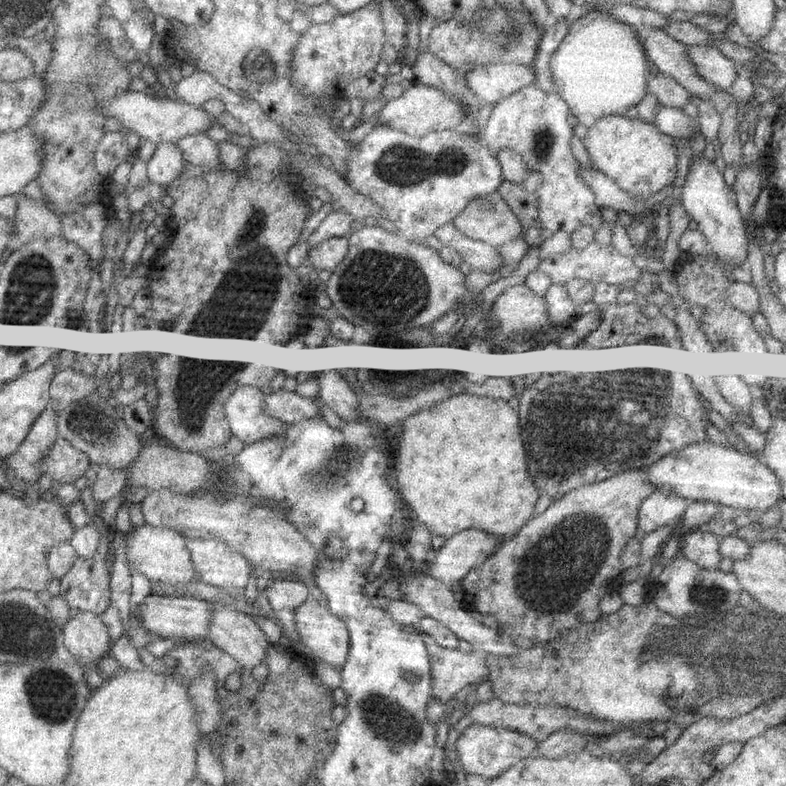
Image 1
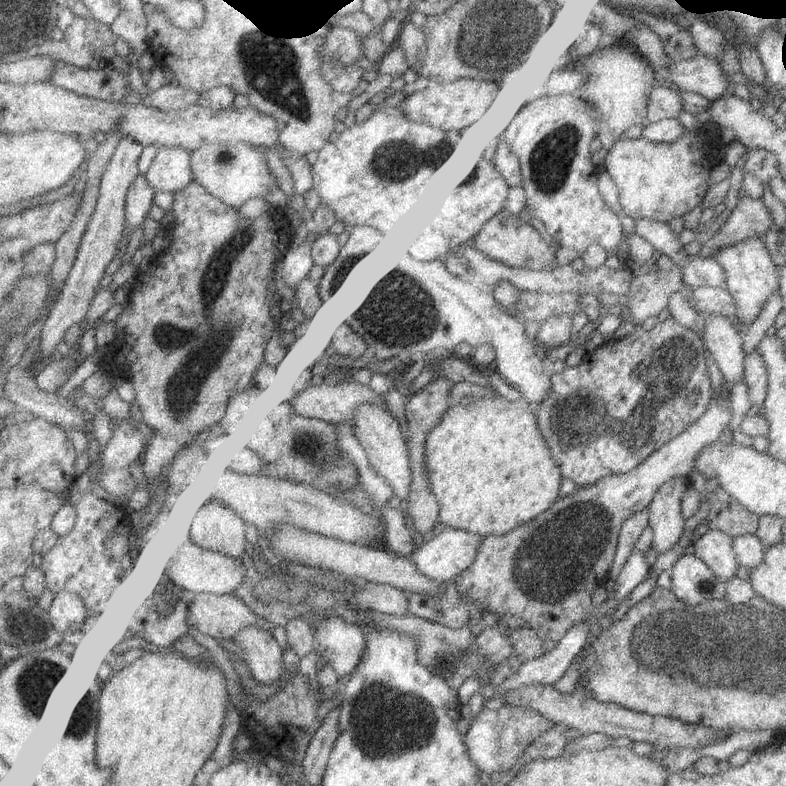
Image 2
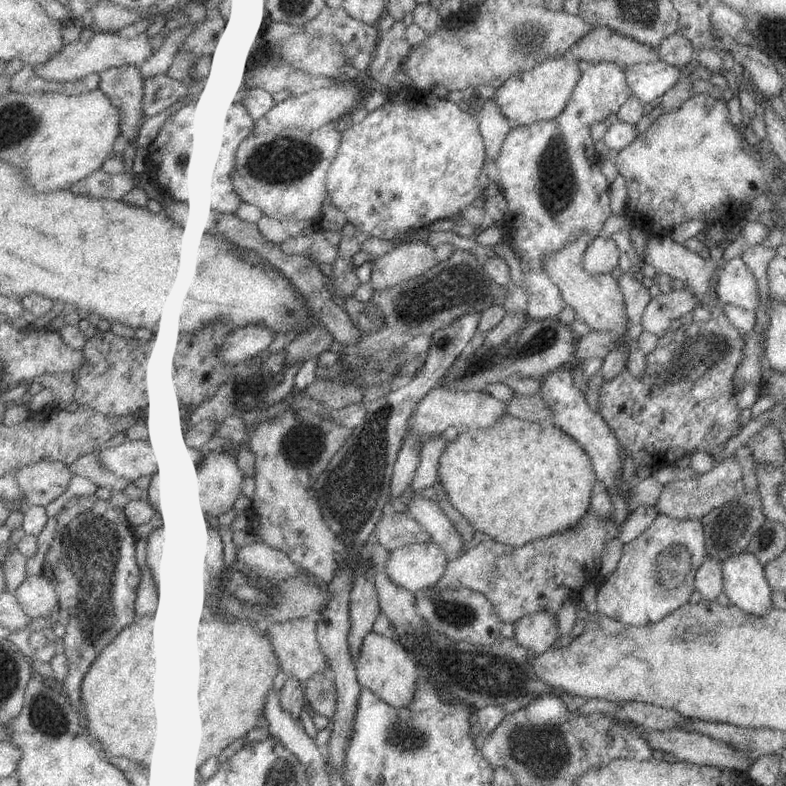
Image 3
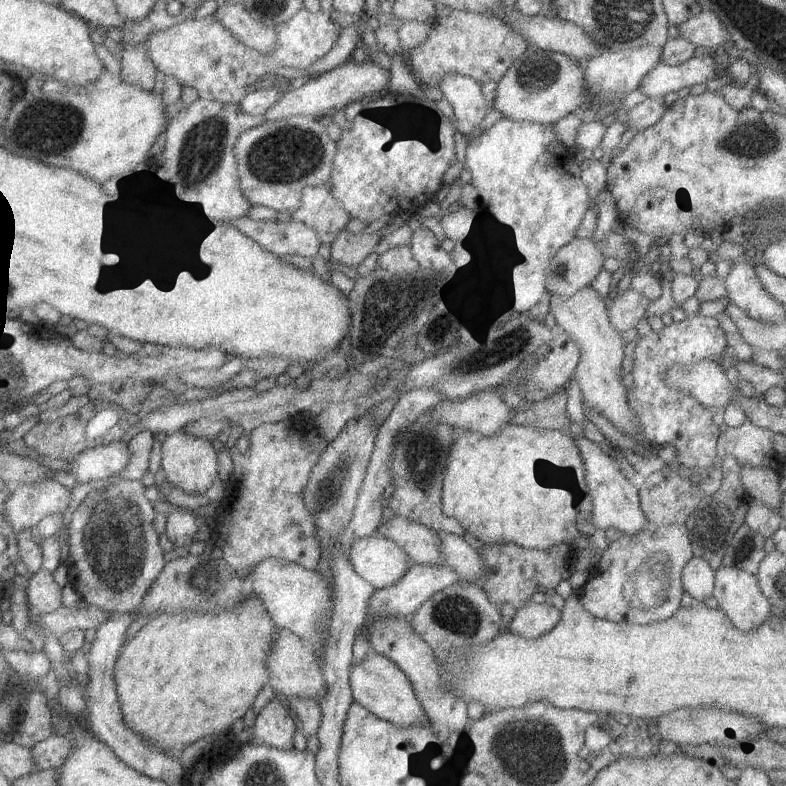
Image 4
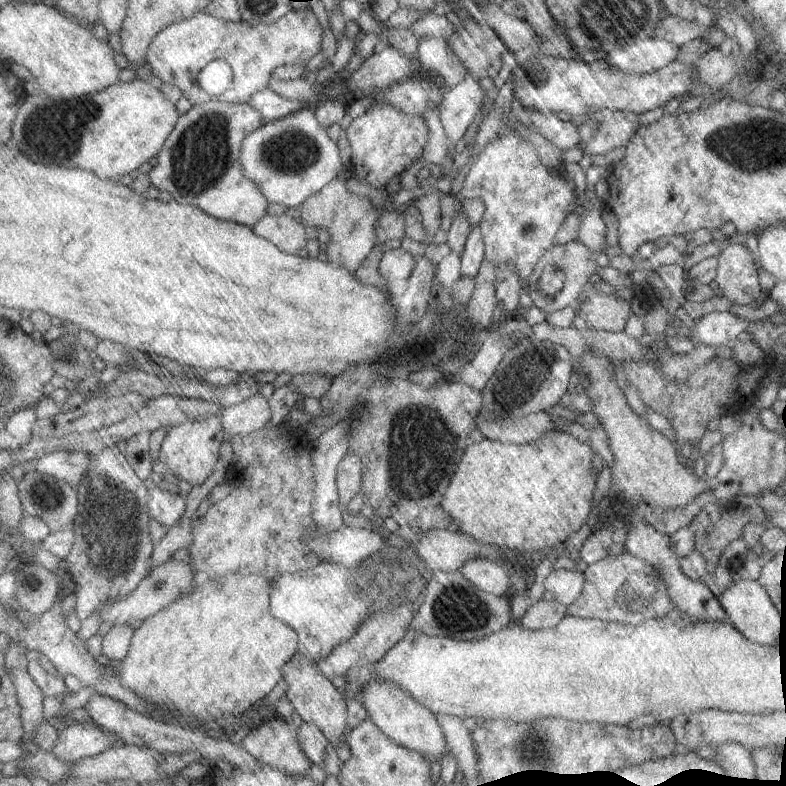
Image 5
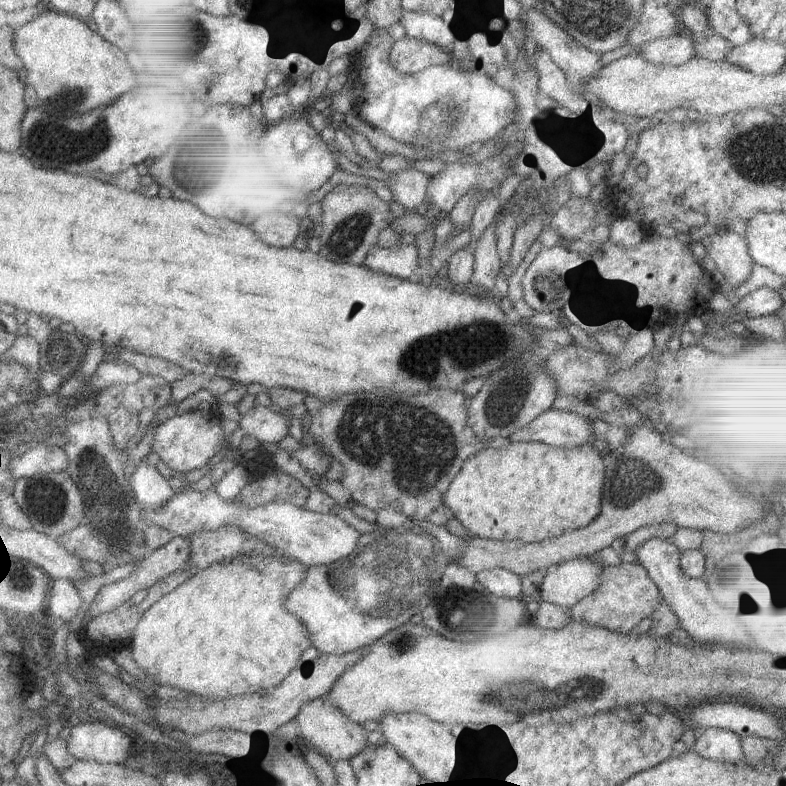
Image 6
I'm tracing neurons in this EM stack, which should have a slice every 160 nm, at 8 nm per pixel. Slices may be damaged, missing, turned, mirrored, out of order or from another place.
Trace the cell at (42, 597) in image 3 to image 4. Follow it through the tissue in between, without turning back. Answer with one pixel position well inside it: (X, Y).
(45, 596)

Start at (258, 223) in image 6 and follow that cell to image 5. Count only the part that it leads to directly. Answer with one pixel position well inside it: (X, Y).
(288, 235)

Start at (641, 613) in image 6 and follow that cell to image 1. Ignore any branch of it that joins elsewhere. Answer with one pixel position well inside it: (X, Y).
(660, 509)

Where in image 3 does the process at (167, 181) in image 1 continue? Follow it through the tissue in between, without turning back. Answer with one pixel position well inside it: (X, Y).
(180, 163)

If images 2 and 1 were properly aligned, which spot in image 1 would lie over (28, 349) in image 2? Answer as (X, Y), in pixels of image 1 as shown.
(35, 363)

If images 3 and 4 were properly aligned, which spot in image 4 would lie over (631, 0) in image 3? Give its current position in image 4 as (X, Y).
(625, 0)

